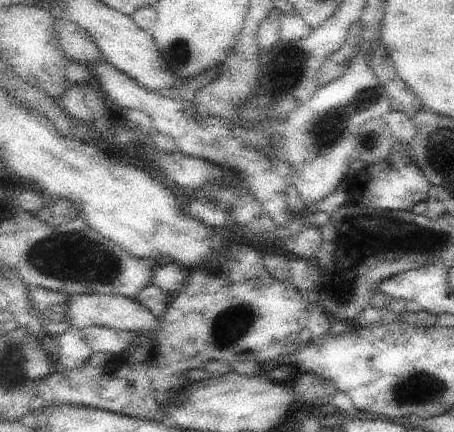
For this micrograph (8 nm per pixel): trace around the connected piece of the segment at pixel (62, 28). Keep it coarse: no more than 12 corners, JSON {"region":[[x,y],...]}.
{"region":[[57,18],[61,49],[69,61],[101,59],[93,37],[76,23]]}

